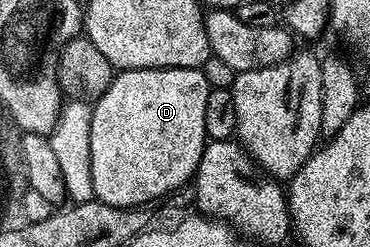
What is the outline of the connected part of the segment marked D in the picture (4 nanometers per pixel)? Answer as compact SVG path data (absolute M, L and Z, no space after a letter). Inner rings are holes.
M169 68L168 70L120 70L116 73L115 79L109 84L109 88L105 88L105 92L101 97L95 99L91 108L91 127L89 128L89 156L91 157L91 167L93 168L93 192L95 198L100 202L109 204L110 206L129 206L132 208L143 208L148 204L155 204L158 198L166 199L168 196L175 193L176 190L182 190L194 179L197 168L199 167L199 161L203 155L203 148L207 145L209 139L205 132L205 100L209 100L209 92L212 90L212 86L207 82L207 78L203 75L202 69L194 70L193 68Z

